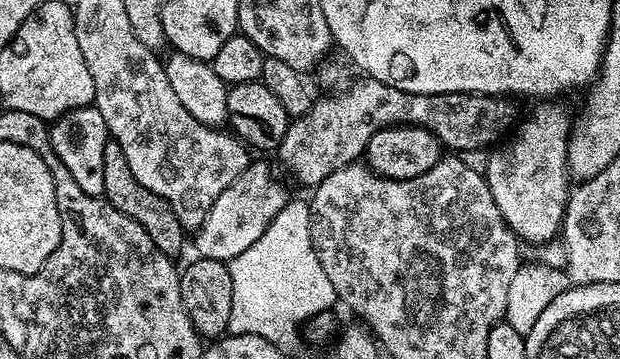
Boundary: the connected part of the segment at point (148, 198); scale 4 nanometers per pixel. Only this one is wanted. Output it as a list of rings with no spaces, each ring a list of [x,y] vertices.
[[[109,140],[105,146],[103,197],[108,202],[112,202],[118,210],[125,212],[125,216],[137,220],[137,224],[141,224],[141,228],[149,232],[149,240],[153,240],[153,244],[157,244],[161,252],[169,256],[176,256],[175,254],[182,252],[185,231],[181,220],[177,220],[177,212],[173,212],[169,200],[165,200],[157,192],[149,192],[149,188],[145,188],[145,184],[141,184],[141,180],[133,176],[133,168],[129,168],[129,160],[125,160],[125,152],[121,152],[121,144],[113,140]]]

